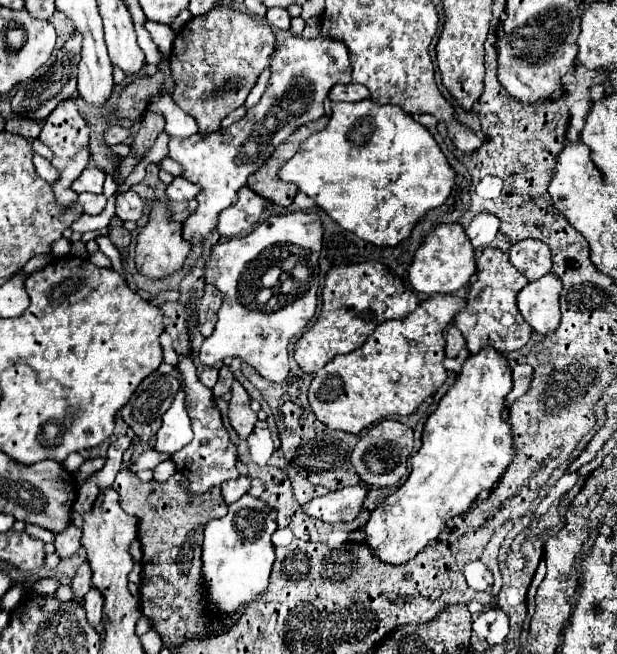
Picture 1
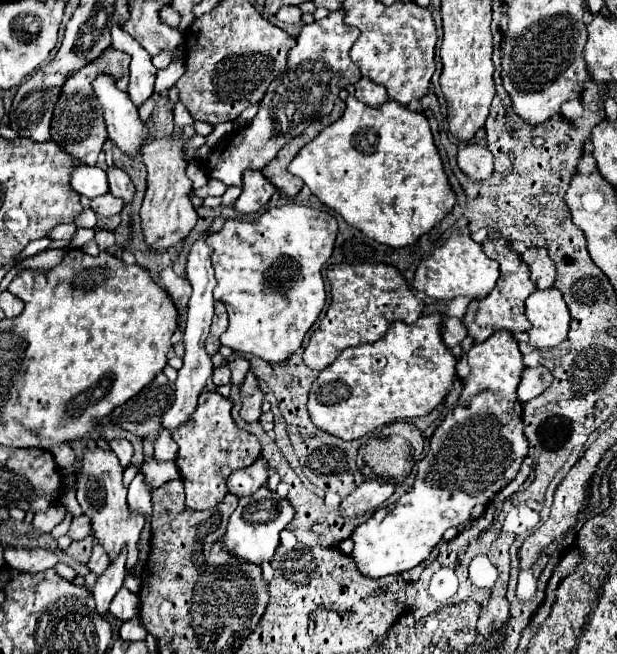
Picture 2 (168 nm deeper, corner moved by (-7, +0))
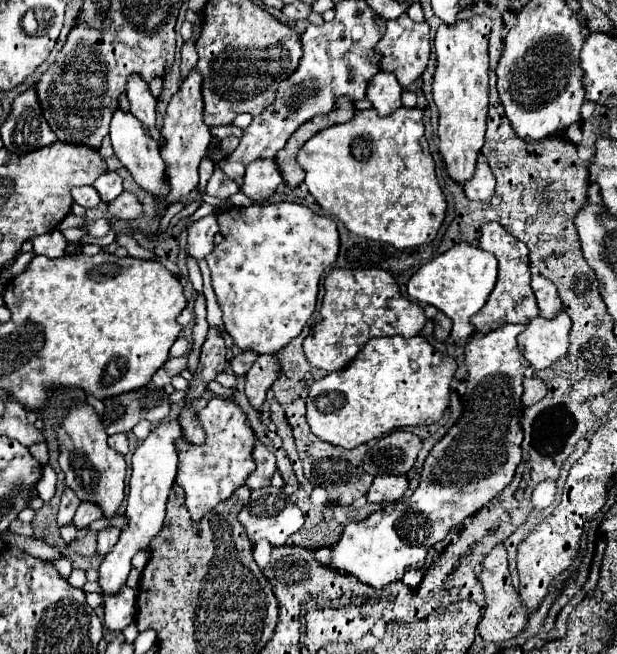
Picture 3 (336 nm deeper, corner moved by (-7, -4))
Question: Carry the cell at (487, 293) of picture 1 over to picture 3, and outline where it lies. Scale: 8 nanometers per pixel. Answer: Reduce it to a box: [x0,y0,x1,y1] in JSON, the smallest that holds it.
[471,223,539,333]

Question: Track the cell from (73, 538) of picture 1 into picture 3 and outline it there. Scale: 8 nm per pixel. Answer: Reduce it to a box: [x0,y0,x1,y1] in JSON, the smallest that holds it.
[73,501,103,529]

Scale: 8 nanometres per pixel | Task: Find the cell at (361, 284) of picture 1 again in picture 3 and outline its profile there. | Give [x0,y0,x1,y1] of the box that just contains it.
[303,269,427,371]

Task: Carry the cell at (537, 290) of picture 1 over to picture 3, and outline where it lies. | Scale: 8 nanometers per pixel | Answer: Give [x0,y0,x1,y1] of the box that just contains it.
[517,311,571,371]

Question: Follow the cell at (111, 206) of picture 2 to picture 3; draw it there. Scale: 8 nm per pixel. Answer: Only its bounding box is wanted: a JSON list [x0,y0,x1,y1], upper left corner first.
[109,191,141,219]

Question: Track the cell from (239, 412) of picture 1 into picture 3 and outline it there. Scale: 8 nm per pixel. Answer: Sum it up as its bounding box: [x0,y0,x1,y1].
[245,355,281,409]

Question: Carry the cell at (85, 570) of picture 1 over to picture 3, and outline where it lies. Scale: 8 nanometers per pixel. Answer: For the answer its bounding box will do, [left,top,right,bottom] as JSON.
[97,527,121,555]

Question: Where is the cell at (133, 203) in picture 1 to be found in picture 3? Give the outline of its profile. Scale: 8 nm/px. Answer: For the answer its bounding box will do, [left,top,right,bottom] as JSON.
[93,171,123,203]

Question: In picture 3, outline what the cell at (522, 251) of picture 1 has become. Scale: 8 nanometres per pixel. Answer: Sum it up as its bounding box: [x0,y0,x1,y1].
[531,273,563,317]

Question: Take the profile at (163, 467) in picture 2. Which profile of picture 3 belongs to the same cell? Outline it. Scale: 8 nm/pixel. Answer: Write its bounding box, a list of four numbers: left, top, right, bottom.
[99,419,183,593]

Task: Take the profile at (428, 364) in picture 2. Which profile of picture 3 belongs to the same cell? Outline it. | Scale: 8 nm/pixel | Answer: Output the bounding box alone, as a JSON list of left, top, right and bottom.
[307,335,457,449]

